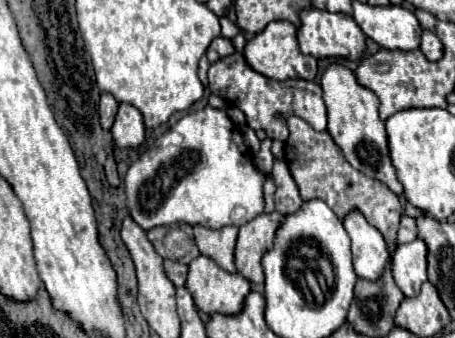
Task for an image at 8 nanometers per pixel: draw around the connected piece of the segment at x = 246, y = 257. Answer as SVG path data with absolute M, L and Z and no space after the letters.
M280 212L260 214L254 220L240 226L238 244L236 244L236 268L246 280L262 284L262 256L274 240L274 228L282 220Z

